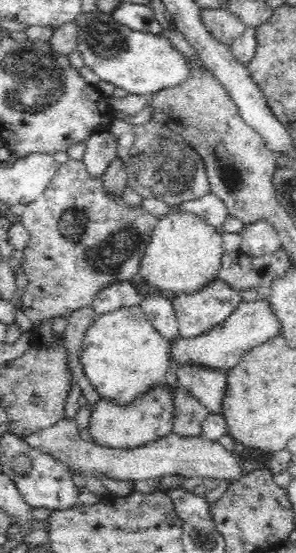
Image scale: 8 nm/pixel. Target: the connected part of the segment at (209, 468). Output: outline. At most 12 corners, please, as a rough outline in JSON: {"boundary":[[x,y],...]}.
{"boundary":[[62,418],[19,438],[71,476],[238,481],[221,443],[175,432],[133,449],[81,437]]}

